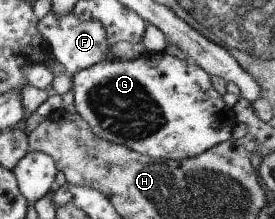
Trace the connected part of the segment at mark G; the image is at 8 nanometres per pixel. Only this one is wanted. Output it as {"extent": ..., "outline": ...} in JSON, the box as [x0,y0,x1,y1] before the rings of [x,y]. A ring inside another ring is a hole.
{"extent":[72,52,237,161],"outline":[[[166,52],[160,53],[142,53],[136,59],[130,59],[126,61],[119,61],[109,57],[108,60],[100,60],[94,65],[87,67],[86,69],[77,71],[72,75],[72,95],[73,104],[76,113],[82,117],[82,119],[90,126],[91,132],[102,138],[103,140],[112,142],[113,144],[120,144],[126,146],[128,149],[134,150],[140,155],[147,155],[153,160],[161,159],[173,159],[180,161],[181,159],[191,158],[206,150],[209,150],[214,145],[225,142],[227,139],[231,138],[232,128],[237,124],[236,115],[234,112],[222,102],[221,95],[218,94],[212,86],[210,86],[210,76],[203,70],[200,69],[194,62],[186,59],[180,60],[175,56],[166,54]]]}

